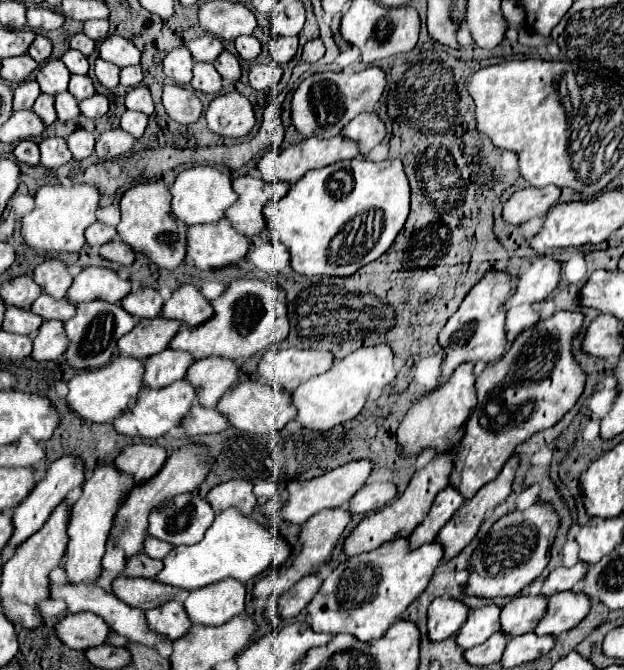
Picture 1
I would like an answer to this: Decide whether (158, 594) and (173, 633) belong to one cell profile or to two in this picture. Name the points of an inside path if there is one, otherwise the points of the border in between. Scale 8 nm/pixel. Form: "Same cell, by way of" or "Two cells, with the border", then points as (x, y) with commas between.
Two cells, with the border (145, 612), (156, 607), (161, 607), (162, 605), (164, 605), (164, 603), (167, 603), (168, 601), (181, 599)

